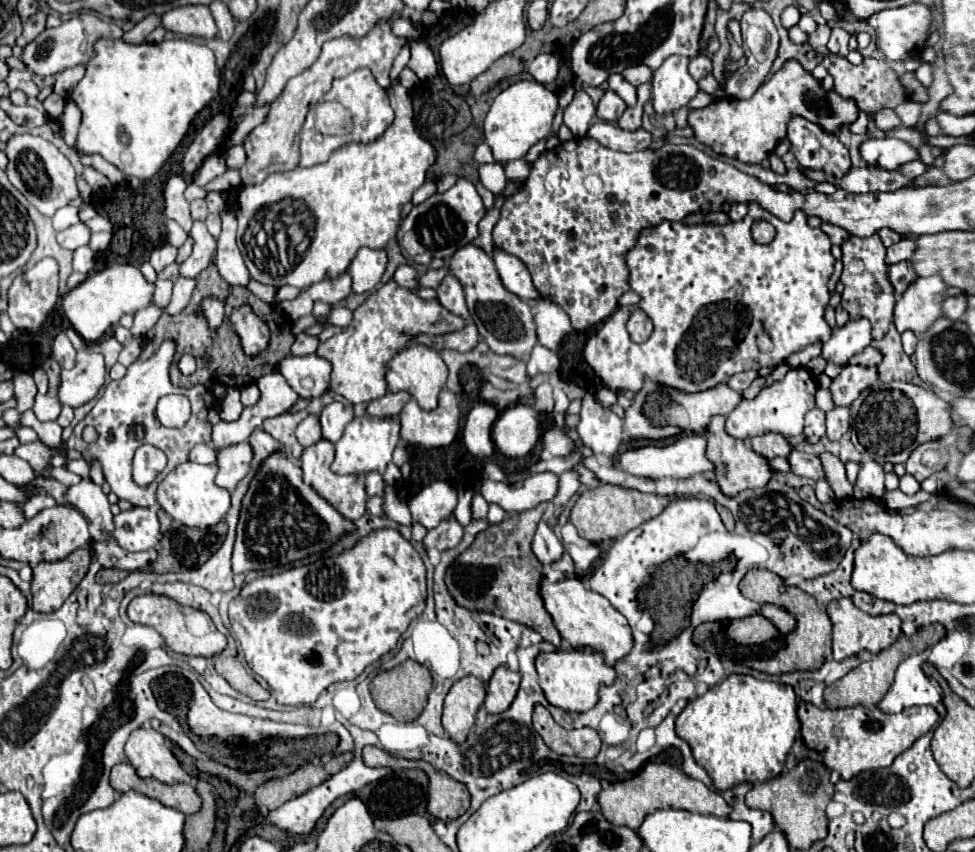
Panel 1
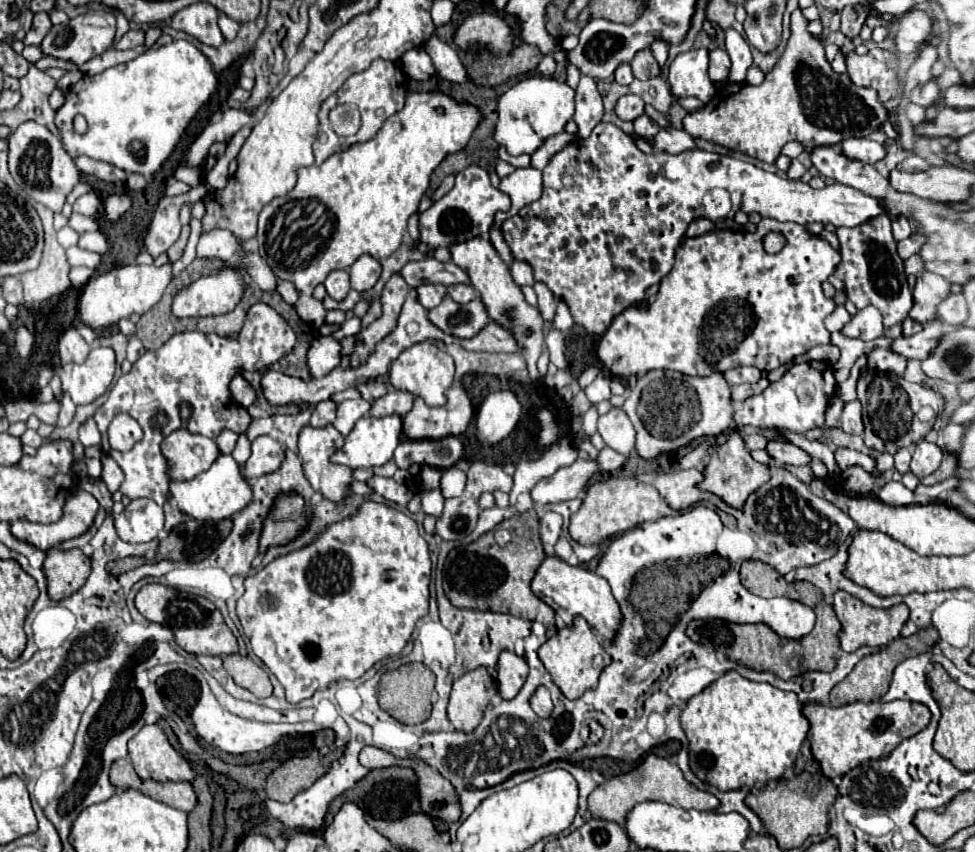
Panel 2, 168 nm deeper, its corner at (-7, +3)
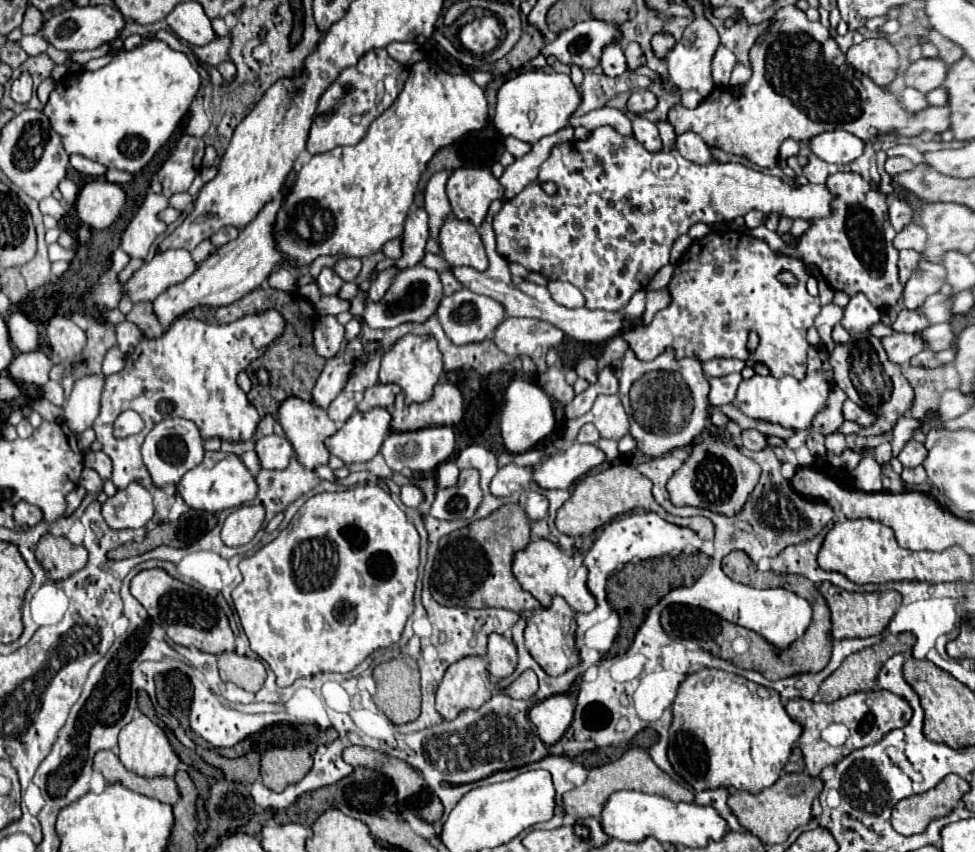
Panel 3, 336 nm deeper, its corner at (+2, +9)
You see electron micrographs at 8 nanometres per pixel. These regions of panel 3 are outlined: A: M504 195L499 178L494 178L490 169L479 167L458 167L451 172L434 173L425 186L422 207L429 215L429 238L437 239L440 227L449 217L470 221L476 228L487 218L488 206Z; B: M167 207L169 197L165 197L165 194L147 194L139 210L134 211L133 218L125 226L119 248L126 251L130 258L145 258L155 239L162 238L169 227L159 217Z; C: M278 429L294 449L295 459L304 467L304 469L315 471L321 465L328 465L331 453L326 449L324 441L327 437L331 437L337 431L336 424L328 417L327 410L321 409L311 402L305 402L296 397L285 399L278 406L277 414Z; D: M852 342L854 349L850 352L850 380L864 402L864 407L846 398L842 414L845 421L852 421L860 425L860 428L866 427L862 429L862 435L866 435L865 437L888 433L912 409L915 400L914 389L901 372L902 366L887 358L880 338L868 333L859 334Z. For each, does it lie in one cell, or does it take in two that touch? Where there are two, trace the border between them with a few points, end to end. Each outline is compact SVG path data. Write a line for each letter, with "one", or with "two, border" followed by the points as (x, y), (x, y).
A: two, border (449, 172), (444, 190), (449, 201), (451, 216)
B: one
C: one
D: two, border (864, 406), (874, 417), (872, 423), (866, 427)

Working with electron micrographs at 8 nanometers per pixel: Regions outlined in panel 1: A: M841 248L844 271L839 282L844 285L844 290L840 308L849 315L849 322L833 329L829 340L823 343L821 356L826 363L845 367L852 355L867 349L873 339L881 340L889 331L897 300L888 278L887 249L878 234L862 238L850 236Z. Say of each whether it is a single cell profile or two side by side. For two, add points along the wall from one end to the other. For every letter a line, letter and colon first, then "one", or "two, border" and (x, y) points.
A: two, border (849, 320), (864, 317), (870, 324), (870, 334), (873, 338)

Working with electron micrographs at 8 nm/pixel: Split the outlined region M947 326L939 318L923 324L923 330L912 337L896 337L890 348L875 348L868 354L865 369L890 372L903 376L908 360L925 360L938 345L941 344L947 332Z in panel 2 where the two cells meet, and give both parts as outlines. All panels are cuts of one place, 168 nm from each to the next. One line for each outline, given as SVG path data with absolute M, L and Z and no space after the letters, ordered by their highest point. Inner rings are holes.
M939 318L932 319L923 324L923 330L920 333L912 337L896 337L890 349L903 355L907 360L925 360L941 344L947 329Z
M875 348L868 354L865 369L878 371L878 373L890 372L890 374L903 376L908 365L908 360L903 355L891 351L890 348Z

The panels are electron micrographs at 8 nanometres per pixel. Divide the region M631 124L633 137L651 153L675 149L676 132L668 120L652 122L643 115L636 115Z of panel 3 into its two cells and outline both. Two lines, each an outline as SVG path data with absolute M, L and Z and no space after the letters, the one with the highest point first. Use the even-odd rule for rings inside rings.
M636 115L631 121L633 137L640 141L651 153L663 150L662 140L655 122L646 119L643 115Z
M659 120L655 122L663 144L663 150L675 149L676 132L668 120Z

